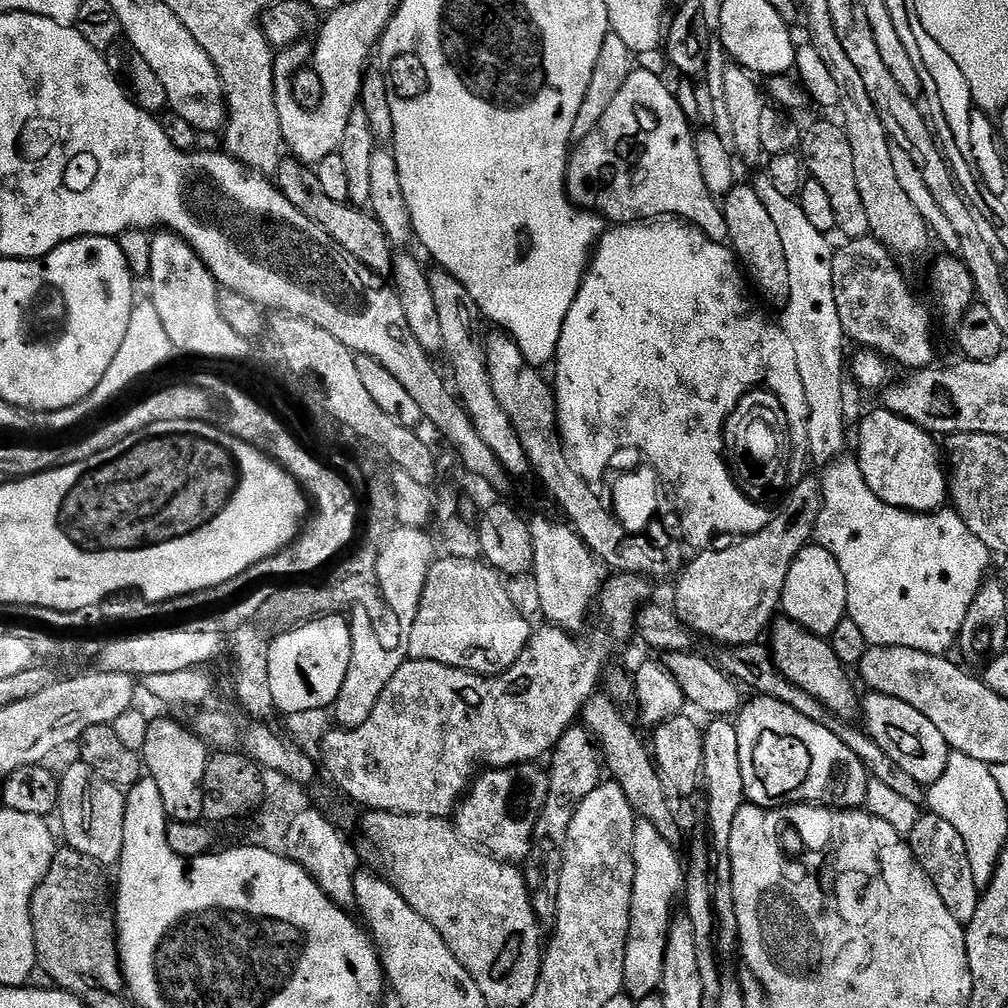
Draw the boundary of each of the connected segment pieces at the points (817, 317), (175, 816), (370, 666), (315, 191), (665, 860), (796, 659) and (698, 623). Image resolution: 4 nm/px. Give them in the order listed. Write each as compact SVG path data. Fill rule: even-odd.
M760 174L754 180L754 187L775 223L783 253L786 254L790 274L790 298L782 309L782 327L786 338L790 338L790 346L794 346L798 374L802 374L802 386L806 390L806 406L810 406L810 418L806 425L808 456L814 463L820 464L819 466L827 466L839 460L846 452L846 427L842 418L842 388L846 381L846 337L834 298L831 269L834 248L828 245L829 237L819 232L806 219L799 199L791 200L783 196L766 174Z
M153 719L146 730L146 746L142 753L143 767L154 782L158 782L158 790L162 794L162 806L166 810L169 821L177 820L183 824L195 824L204 816L206 789L204 775L210 759L209 745L196 737L191 727L179 724L176 720Z
M353 611L350 616L352 625L352 649L350 650L350 670L346 670L346 682L342 682L342 690L338 690L338 698L334 705L336 720L340 723L341 729L357 728L370 718L374 706L378 706L378 698L382 698L382 690L386 690L386 682L398 674L398 670L404 665L405 653L387 652L382 641L376 637L372 629L373 617L367 611ZM360 611L360 612L358 612Z
M285 158L280 161L280 168L275 172L274 180L284 197L292 205L298 206L298 210L302 210L302 214L306 214L306 218L310 218L310 222L322 226L322 230L326 230L326 234L330 234L330 238L334 238L334 242L338 242L338 246L342 246L342 250L346 250L351 256L358 258L358 262L362 262L362 266L366 266L377 276L391 277L394 246L388 241L386 230L382 230L382 226L375 216L359 207L334 202L322 191L315 171L295 158Z
M637 823L634 834L634 890L630 902L630 930L626 942L624 992L639 1002L659 989L664 973L666 942L672 928L676 896L681 895L685 865L676 858L677 849L654 826Z
M787 618L777 619L771 625L771 636L770 651L776 668L782 670L782 674L786 674L786 678L790 678L794 686L818 698L818 702L822 702L822 706L829 708L833 714L849 722L855 721L856 712L858 716L861 711L862 700L859 695L856 697L856 688L848 677L849 669L838 662L831 643L825 637L816 636Z
M819 475L804 476L794 484L791 485L792 493L785 498L780 513L777 516L775 513L762 530L758 530L753 536L745 536L729 543L732 544L729 548L713 547L711 550L701 551L689 562L688 569L679 573L681 576L676 584L674 611L676 617L697 637L705 636L706 639L713 640L713 645L733 648L757 643L761 639L760 635L769 631L777 615L775 612L780 608L782 590L786 586L786 574L790 574L794 558L798 558L800 551L808 547L813 539L818 514L822 510L824 485Z

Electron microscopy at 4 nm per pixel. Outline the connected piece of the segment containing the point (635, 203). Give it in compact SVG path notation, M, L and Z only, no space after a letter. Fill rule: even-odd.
M634 70L614 102L610 102L602 122L571 149L568 158L568 197L578 208L595 209L605 221L616 226L636 226L661 218L679 218L700 229L715 242L729 239L724 209L717 197L706 190L702 166L698 166L694 128L676 101L675 91L667 88L652 72Z

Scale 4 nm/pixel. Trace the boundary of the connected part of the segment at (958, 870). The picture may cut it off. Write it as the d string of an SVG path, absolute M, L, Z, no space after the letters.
M925 814L917 819L914 830L906 839L922 870L926 870L938 894L942 894L946 910L950 910L960 924L967 926L970 918L974 918L974 910L978 910L982 889L974 882L974 870L970 870L970 854L966 854L966 842L962 842L962 834L958 834L958 830L954 830L946 818Z

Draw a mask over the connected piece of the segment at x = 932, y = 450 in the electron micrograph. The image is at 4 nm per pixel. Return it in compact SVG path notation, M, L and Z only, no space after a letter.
M883 406L877 407L877 412L869 411L864 416L858 425L858 431L860 431L860 452L858 451L860 469L866 478L866 486L870 486L870 490L878 499L907 512L934 512L945 507L949 499L949 477L942 463L941 449L939 447L936 449L937 441L932 434L920 429L914 422L888 412Z

